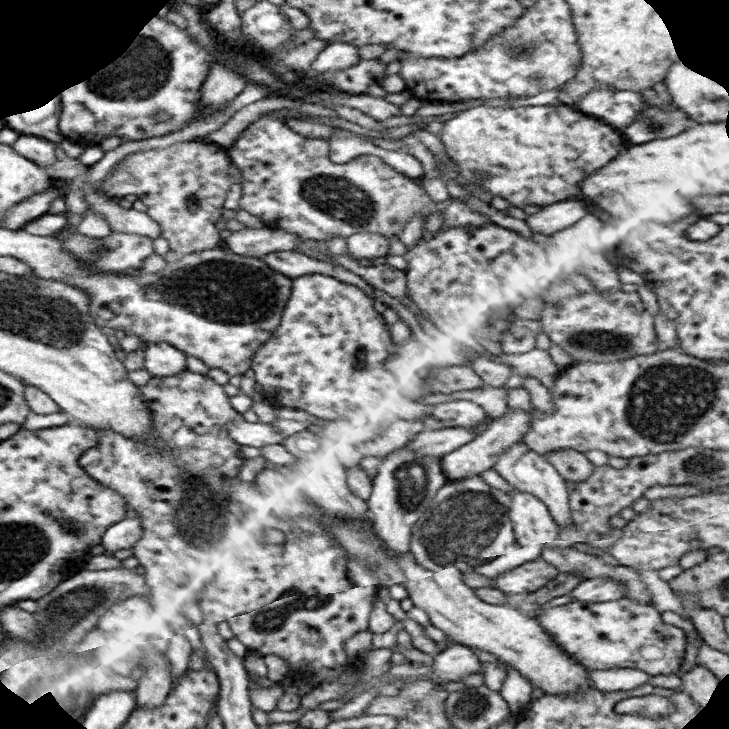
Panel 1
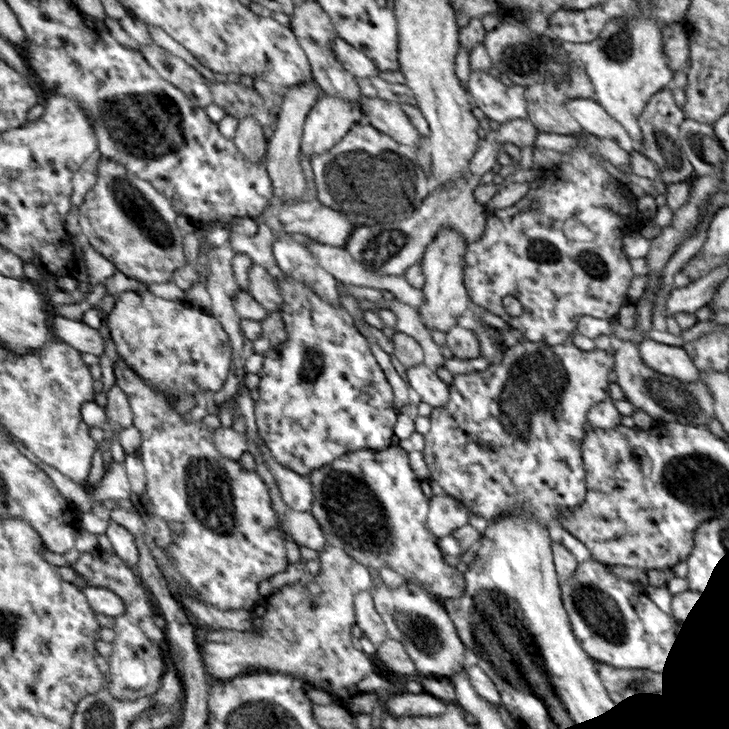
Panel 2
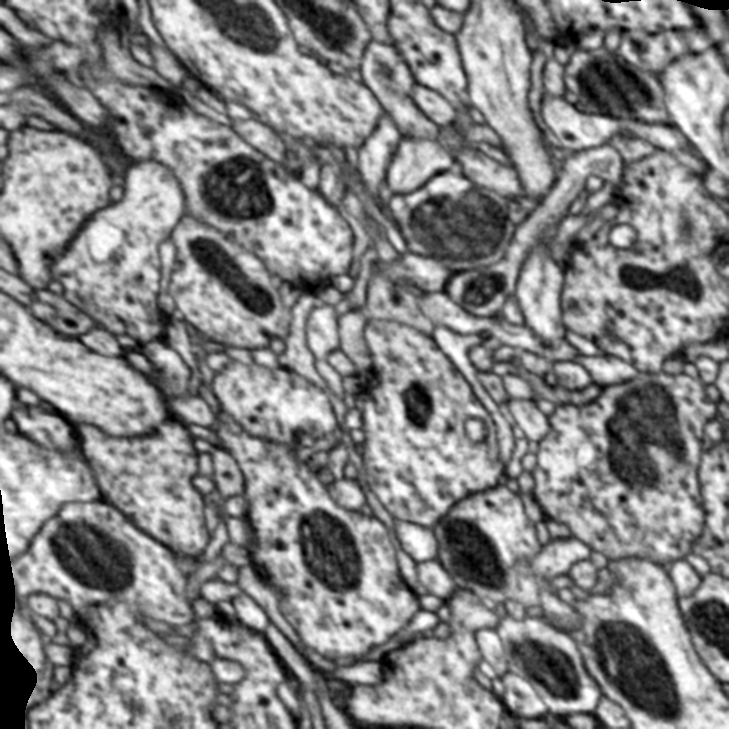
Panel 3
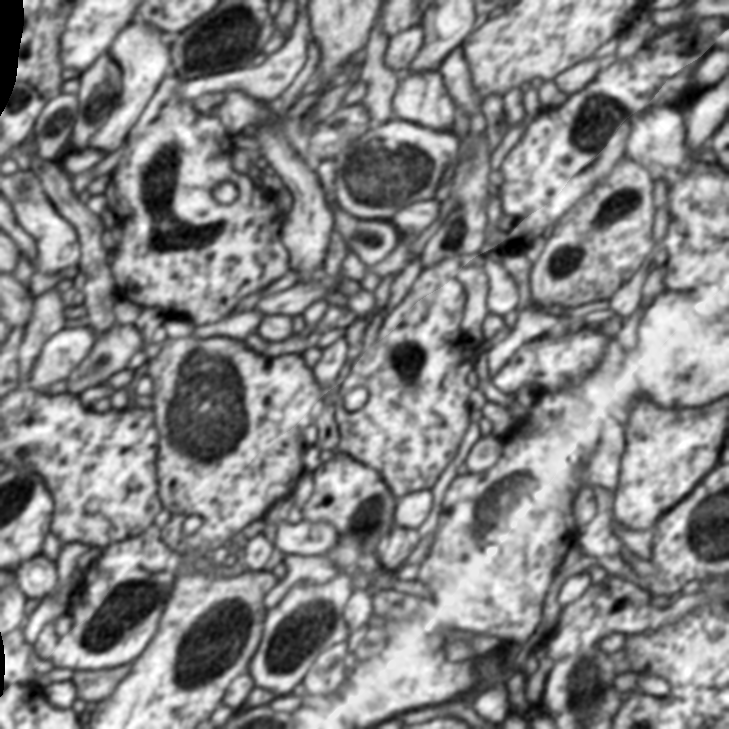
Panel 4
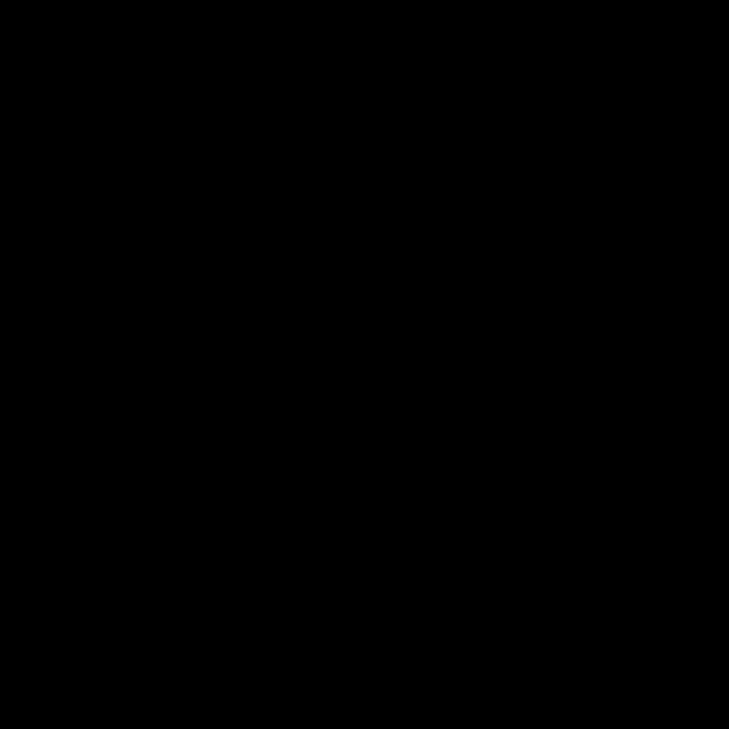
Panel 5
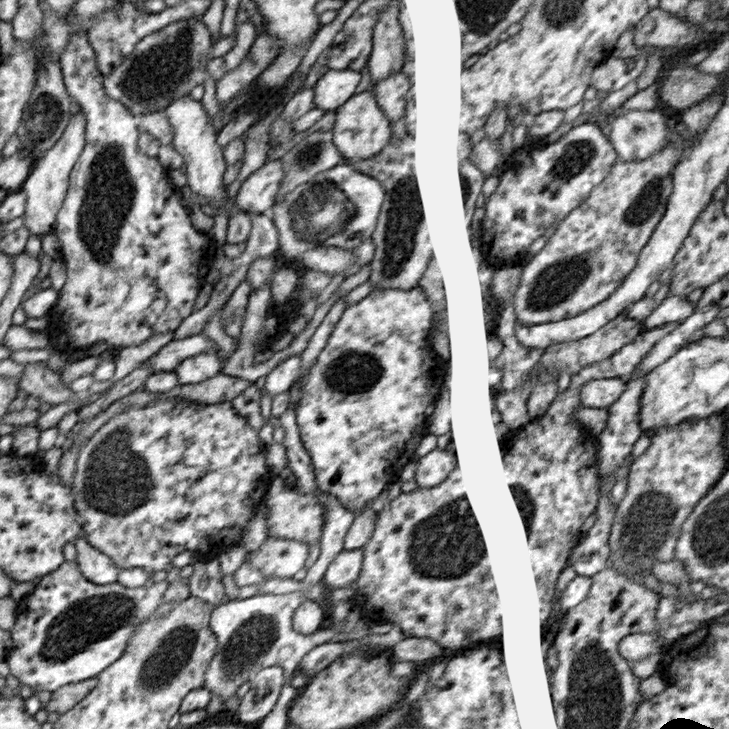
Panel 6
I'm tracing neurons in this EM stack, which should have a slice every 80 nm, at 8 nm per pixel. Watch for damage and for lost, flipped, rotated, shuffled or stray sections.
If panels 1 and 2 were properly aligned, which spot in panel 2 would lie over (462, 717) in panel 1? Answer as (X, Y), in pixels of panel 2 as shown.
(527, 62)

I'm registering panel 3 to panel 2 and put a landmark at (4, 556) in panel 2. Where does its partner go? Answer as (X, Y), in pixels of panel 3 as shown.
(130, 633)

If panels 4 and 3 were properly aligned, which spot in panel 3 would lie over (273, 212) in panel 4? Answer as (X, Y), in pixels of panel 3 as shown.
(573, 259)

